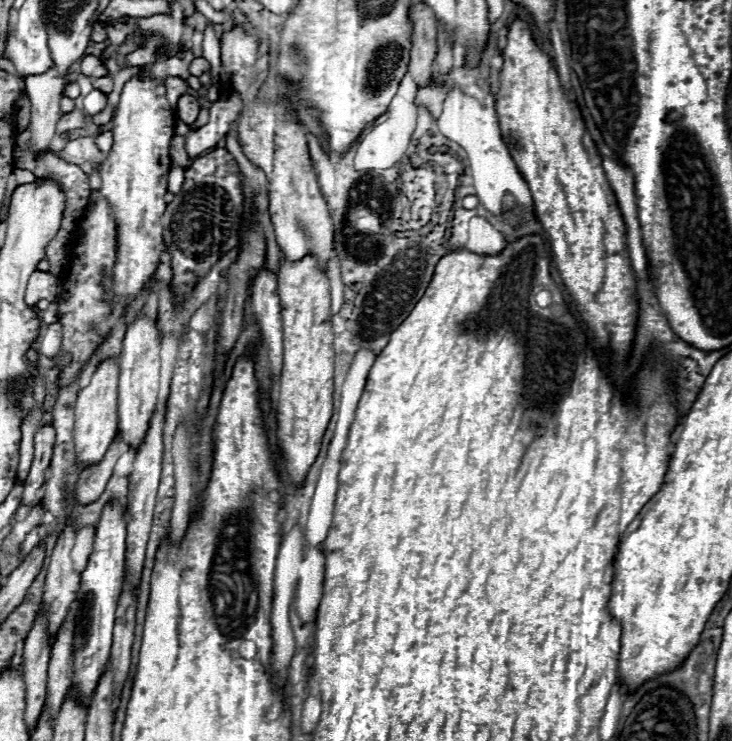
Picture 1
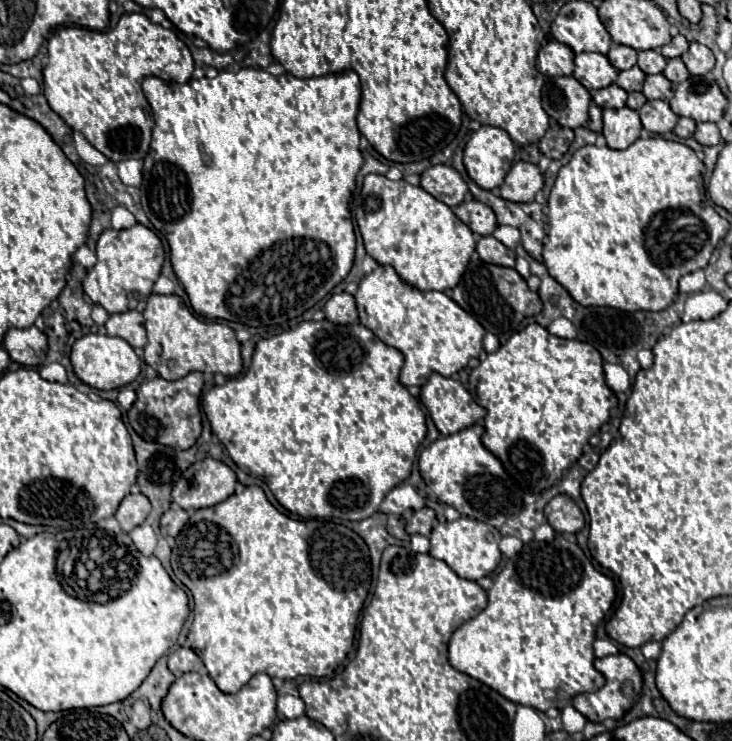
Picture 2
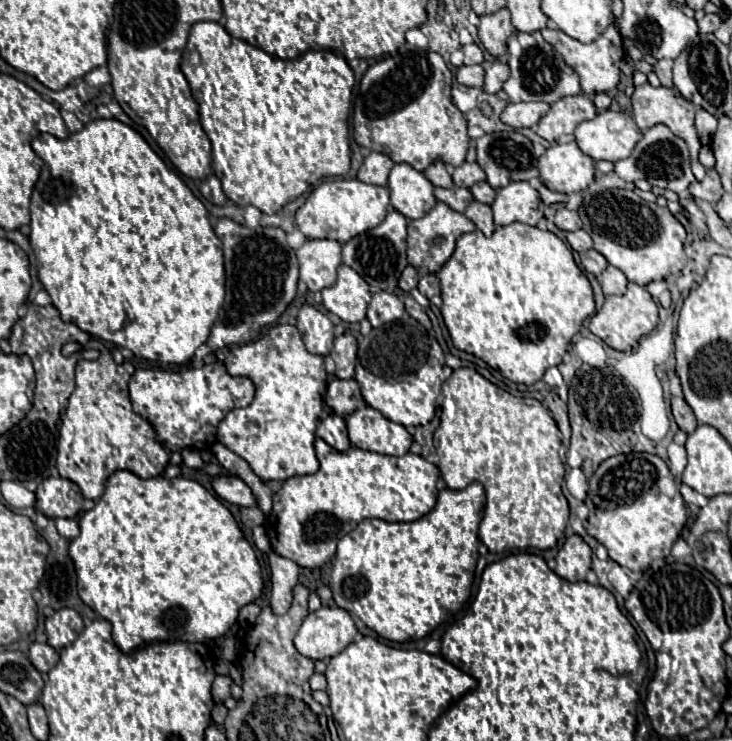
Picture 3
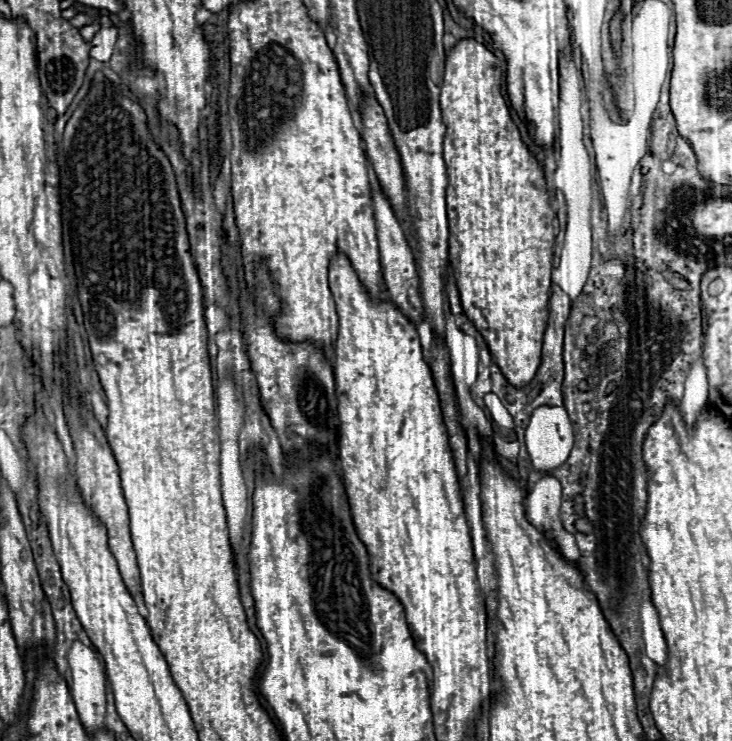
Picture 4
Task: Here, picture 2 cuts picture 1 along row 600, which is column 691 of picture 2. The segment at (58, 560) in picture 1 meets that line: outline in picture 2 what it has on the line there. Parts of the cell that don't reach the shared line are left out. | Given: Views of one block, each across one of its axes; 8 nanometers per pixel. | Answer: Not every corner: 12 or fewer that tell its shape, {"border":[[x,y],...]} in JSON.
{"border":[[690,44],[682,56],[694,76],[714,68],[714,54],[708,46]]}

